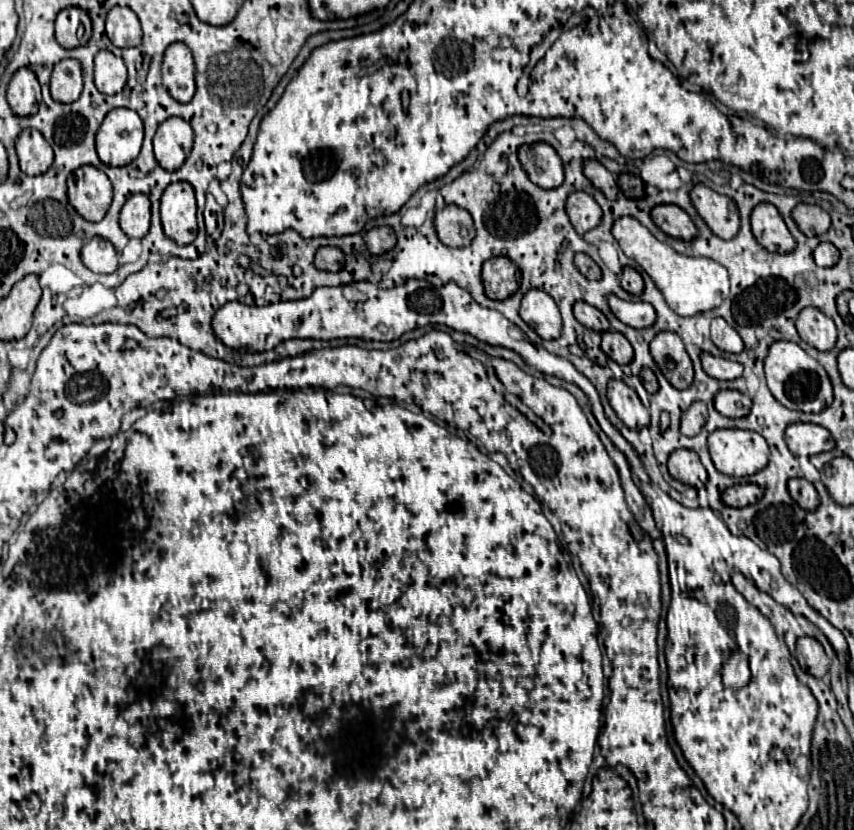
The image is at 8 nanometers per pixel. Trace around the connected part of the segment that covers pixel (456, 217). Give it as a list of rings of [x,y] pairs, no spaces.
[[[455,204],[439,210],[435,214],[433,224],[435,224],[439,240],[449,248],[467,246],[475,236],[471,214],[459,206],[455,206]]]

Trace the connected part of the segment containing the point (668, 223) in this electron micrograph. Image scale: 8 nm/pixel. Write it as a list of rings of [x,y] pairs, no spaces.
[[[659,204],[651,210],[653,222],[669,236],[681,238],[681,240],[691,240],[695,238],[697,230],[691,218],[675,204]]]

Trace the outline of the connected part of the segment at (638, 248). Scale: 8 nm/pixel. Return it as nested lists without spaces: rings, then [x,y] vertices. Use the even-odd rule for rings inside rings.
[[[631,216],[617,218],[613,222],[611,232],[613,238],[619,242],[621,250],[651,276],[669,308],[679,316],[693,316],[699,312],[707,312],[719,306],[721,300],[729,294],[729,274],[719,262],[711,258],[695,258],[675,252],[665,242],[659,242],[641,222],[637,222]]]

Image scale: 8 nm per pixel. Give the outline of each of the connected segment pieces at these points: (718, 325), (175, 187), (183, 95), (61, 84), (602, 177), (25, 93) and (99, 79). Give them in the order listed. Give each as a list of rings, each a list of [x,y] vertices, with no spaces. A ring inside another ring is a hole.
[[[713,318],[711,322],[711,340],[715,342],[715,346],[723,352],[729,354],[739,354],[745,350],[745,344],[741,340],[741,336],[723,320],[723,318]]]
[[[173,182],[161,196],[161,222],[165,234],[177,244],[189,244],[197,236],[197,204],[189,182]]]
[[[173,42],[163,58],[163,86],[179,102],[189,102],[195,94],[195,60],[183,42]]]
[[[61,60],[53,68],[51,90],[57,102],[75,102],[83,90],[83,74],[79,60]]]
[[[585,160],[583,162],[583,174],[591,180],[591,184],[595,188],[599,188],[607,198],[617,198],[619,188],[615,184],[613,174],[597,160]]]
[[[19,68],[7,88],[7,102],[17,116],[29,116],[37,112],[41,102],[41,86],[37,76],[29,68]]]
[[[101,50],[95,56],[95,86],[103,94],[117,94],[127,82],[127,68],[123,58],[109,50]]]

